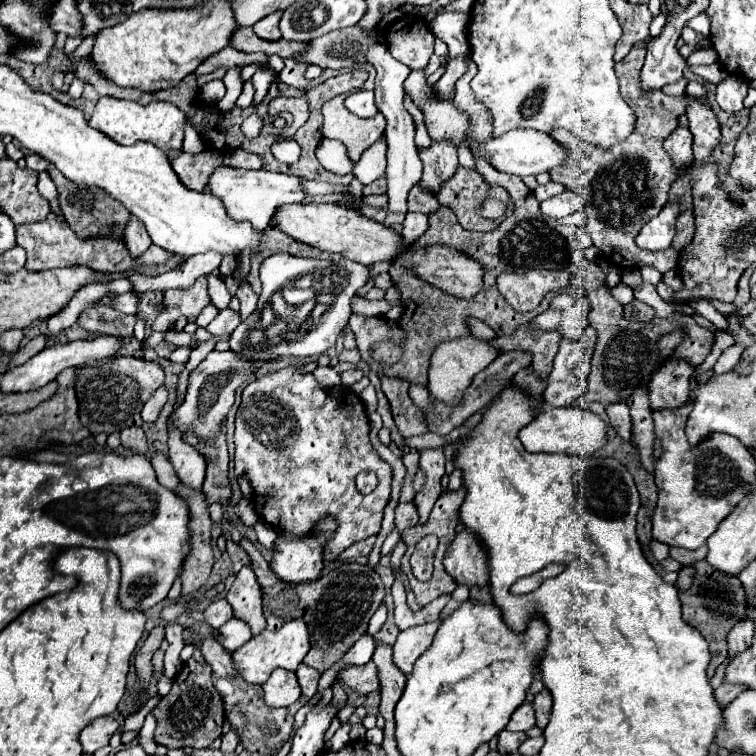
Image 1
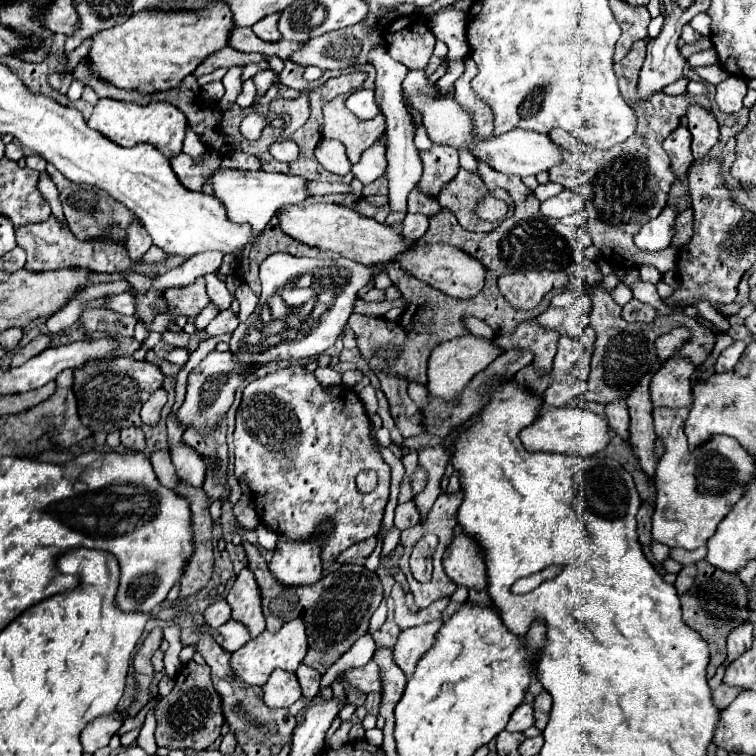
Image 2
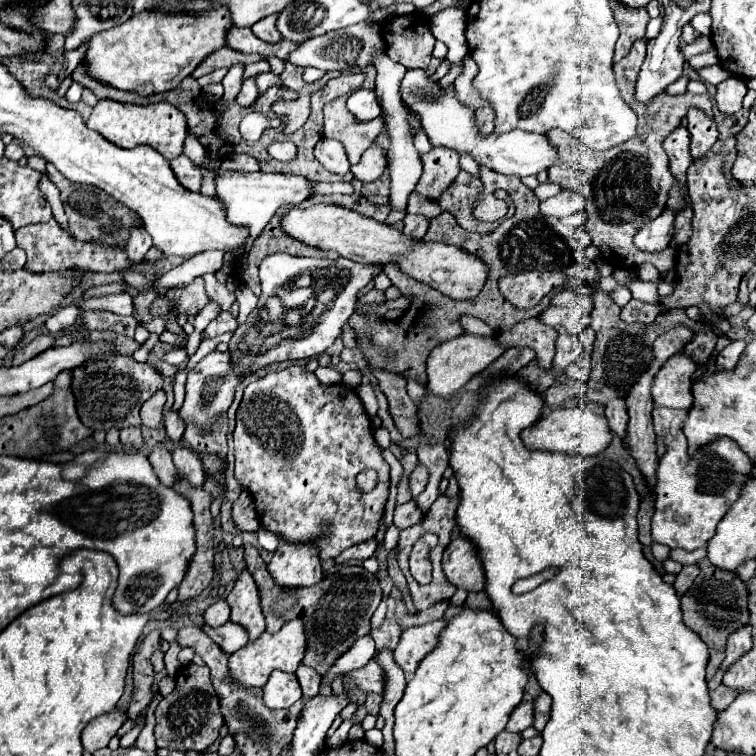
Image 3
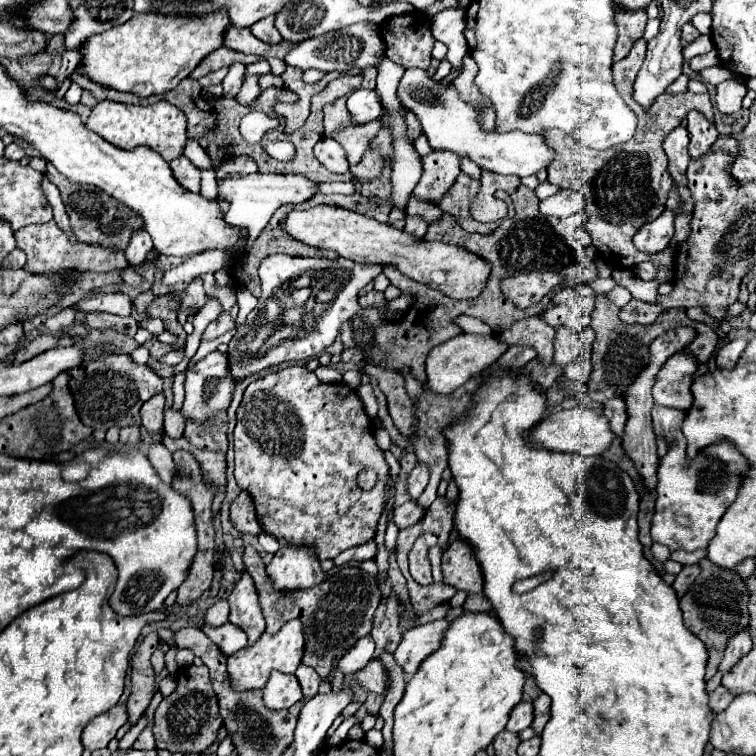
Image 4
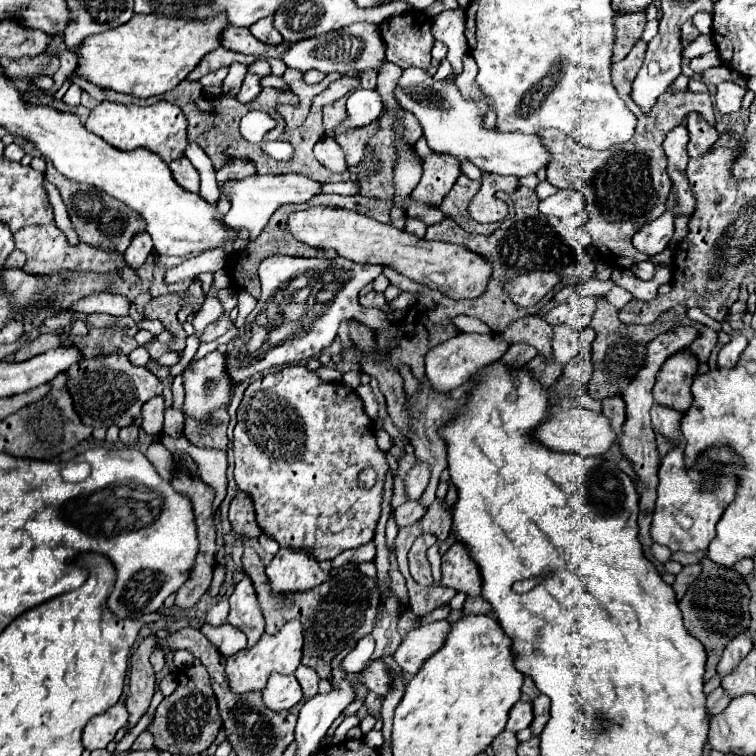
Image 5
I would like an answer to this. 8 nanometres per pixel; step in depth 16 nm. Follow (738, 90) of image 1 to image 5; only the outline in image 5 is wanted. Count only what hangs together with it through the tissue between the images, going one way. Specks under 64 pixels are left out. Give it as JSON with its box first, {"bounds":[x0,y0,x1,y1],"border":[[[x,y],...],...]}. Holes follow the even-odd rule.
{"bounds":[716,82,746,114],"border":[[[722,82],[718,84],[718,92],[716,92],[716,108],[722,114],[730,114],[740,110],[740,102],[742,96],[746,94],[746,90],[734,82]]]}

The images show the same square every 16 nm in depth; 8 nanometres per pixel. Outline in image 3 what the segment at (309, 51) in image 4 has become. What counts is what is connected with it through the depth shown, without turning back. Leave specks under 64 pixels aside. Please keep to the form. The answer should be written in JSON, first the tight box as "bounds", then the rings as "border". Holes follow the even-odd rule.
{"bounds":[286,22,384,72],"border":[[[360,22],[360,24],[352,24],[348,28],[334,30],[334,32],[328,32],[324,36],[310,38],[310,40],[298,44],[298,48],[292,50],[286,56],[286,62],[294,64],[294,66],[300,66],[300,68],[314,66],[314,68],[318,68],[322,72],[328,72],[328,70],[340,70],[342,72],[342,70],[350,70],[354,66],[364,68],[364,66],[374,64],[372,54],[380,52],[380,50],[384,50],[384,40],[380,36],[380,26]]]}

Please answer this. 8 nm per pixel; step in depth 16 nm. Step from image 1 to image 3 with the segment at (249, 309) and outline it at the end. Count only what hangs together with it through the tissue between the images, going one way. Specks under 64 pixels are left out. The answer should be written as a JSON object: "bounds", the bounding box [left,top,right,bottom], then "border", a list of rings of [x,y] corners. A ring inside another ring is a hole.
{"bounds":[235,284,258,324],"border":[[[241,284],[235,291],[236,300],[239,304],[239,313],[237,316],[238,324],[246,321],[248,315],[256,308],[258,298],[245,285]]]}

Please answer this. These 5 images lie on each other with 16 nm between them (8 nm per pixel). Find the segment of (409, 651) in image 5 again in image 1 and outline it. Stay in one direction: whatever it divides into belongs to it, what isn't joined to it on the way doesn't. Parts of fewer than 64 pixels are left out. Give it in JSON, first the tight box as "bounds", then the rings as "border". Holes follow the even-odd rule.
{"bounds":[394,620,440,676],"border":[[[440,620],[414,626],[408,630],[402,630],[398,636],[398,642],[394,644],[394,664],[408,676],[414,668],[414,662],[430,648],[434,634],[440,628]]]}

